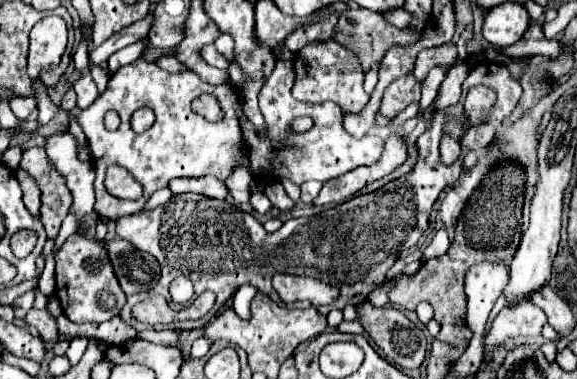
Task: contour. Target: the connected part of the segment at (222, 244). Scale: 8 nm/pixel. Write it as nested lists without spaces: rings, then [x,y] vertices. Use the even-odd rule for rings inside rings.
[[[476,65],[470,69],[462,83],[462,99],[458,105],[446,109],[442,115],[434,115],[432,129],[422,133],[416,141],[418,161],[410,173],[390,181],[384,189],[354,197],[334,209],[322,211],[312,217],[300,217],[286,221],[278,231],[268,233],[252,215],[236,209],[228,201],[210,199],[196,193],[172,195],[164,205],[152,211],[140,211],[120,217],[116,221],[116,235],[130,241],[136,249],[154,255],[162,267],[162,281],[154,287],[156,293],[168,295],[168,285],[178,275],[186,275],[194,283],[194,297],[204,291],[216,295],[216,305],[210,317],[228,301],[228,297],[244,283],[256,285],[272,301],[280,301],[272,289],[272,275],[288,271],[294,275],[316,275],[318,279],[342,289],[342,295],[334,301],[336,309],[346,305],[362,305],[374,287],[386,281],[386,271],[394,265],[400,251],[414,247],[422,233],[428,229],[432,205],[448,183],[456,183],[462,173],[462,161],[470,151],[478,151],[494,139],[494,129],[512,113],[522,95],[520,83],[510,75],[504,65]],[[472,85],[492,87],[498,95],[492,109],[492,119],[484,127],[468,127],[460,137],[462,155],[450,169],[440,163],[440,139],[446,133],[446,115],[462,115],[466,91]]]

